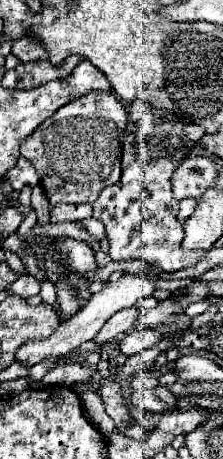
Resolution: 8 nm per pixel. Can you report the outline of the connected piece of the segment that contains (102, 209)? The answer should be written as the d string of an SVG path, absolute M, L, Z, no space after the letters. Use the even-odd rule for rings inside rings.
M145 100L131 102L123 140L121 178L115 186L101 190L99 198L93 202L93 216L101 220L107 230L111 260L129 262L143 258L163 272L173 274L193 266L204 256L203 250L183 250L183 228L177 222L179 200L173 198L171 190L171 174L175 172L175 166L189 156L203 134L205 130L201 130L201 126L185 122L169 110L155 108Z

